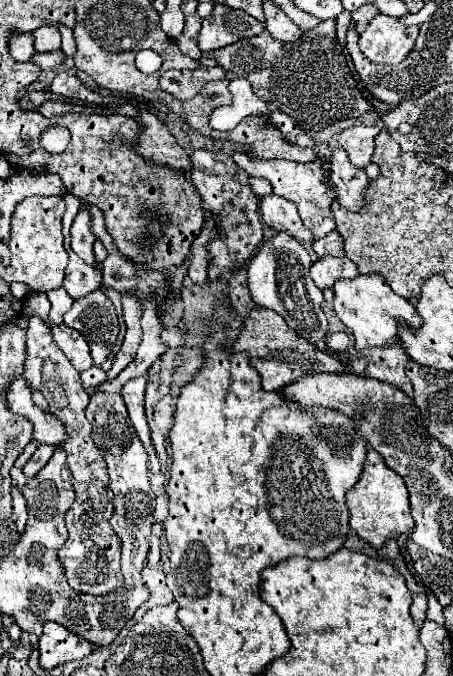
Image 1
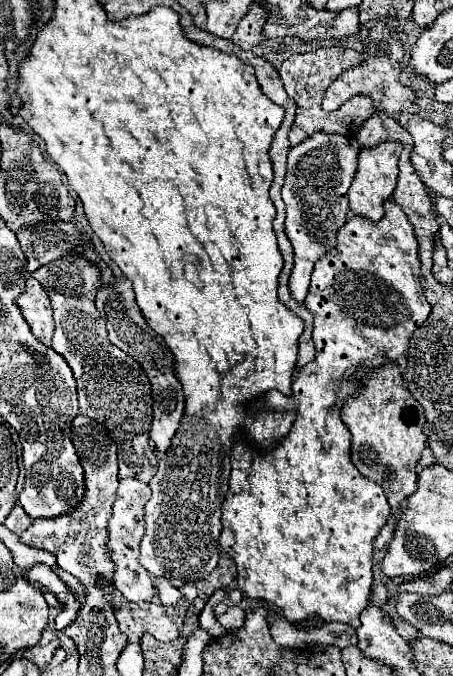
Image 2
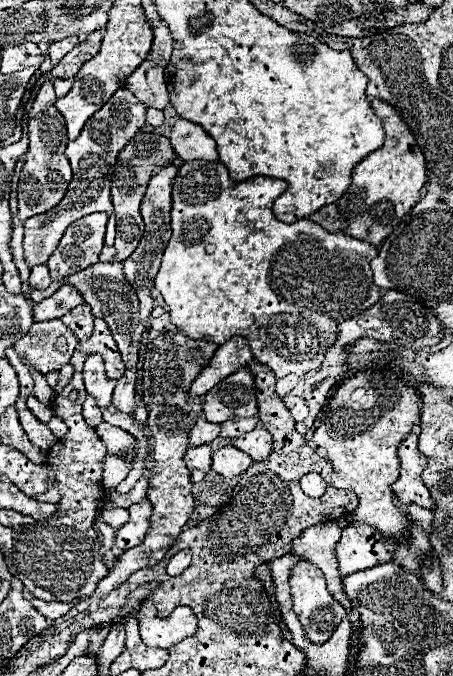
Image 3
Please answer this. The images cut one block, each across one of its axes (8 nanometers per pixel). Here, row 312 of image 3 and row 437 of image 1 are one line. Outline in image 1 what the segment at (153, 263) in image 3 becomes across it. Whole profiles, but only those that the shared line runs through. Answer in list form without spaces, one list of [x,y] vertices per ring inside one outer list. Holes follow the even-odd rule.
[[[146,376],[140,378],[132,378],[122,386],[122,398],[124,404],[128,408],[128,418],[132,420],[132,426],[138,434],[138,438],[142,440],[142,444],[146,446],[146,452],[150,456],[150,460],[154,464],[158,464],[158,456],[152,448],[152,440],[150,440],[150,428],[146,422],[146,414],[144,414],[144,388],[146,388]]]

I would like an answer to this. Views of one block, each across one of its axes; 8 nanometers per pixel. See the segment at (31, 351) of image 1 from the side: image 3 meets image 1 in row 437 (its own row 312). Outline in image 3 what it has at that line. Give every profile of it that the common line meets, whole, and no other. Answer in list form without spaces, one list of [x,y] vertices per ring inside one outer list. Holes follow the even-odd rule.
[[[82,304],[82,306],[76,306],[70,312],[66,312],[62,316],[62,322],[76,334],[78,340],[84,340],[84,338],[88,338],[88,334],[92,334],[94,316],[90,312],[90,306]]]

